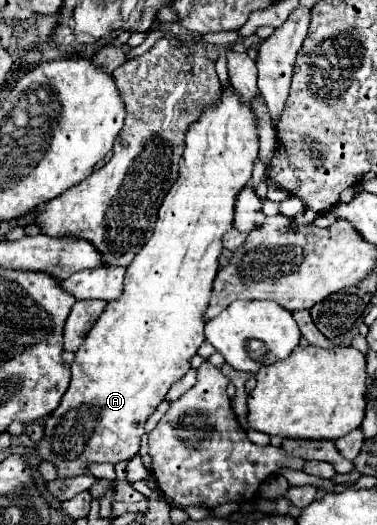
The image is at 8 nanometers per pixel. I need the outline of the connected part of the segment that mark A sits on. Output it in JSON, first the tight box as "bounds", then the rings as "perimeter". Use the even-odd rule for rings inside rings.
{"bounds":[36,86,258,478],"perimeter":[[[232,86],[228,90],[222,90],[222,100],[218,106],[206,110],[200,120],[196,120],[188,134],[186,134],[186,150],[182,154],[180,160],[180,176],[178,182],[172,186],[172,190],[166,194],[164,204],[158,212],[158,220],[156,220],[156,230],[152,234],[152,238],[148,240],[148,244],[136,254],[136,258],[132,260],[132,264],[126,268],[126,276],[124,276],[124,290],[122,296],[116,298],[114,302],[108,302],[106,310],[100,314],[100,318],[96,320],[96,324],[92,326],[92,330],[88,332],[88,336],[84,338],[84,342],[80,344],[76,358],[72,362],[72,382],[70,388],[66,390],[60,406],[42,422],[44,426],[44,438],[36,444],[36,454],[44,460],[56,466],[58,478],[74,478],[80,474],[90,474],[88,466],[92,462],[110,462],[110,464],[118,464],[122,460],[128,460],[132,456],[138,454],[140,450],[140,438],[144,434],[144,424],[150,418],[150,414],[156,410],[156,406],[164,400],[166,392],[170,390],[170,386],[174,382],[178,382],[188,370],[190,370],[190,358],[196,354],[196,350],[200,348],[200,344],[206,340],[204,338],[204,318],[202,312],[208,306],[208,298],[212,294],[212,282],[218,270],[218,256],[222,254],[222,236],[226,234],[226,230],[234,228],[232,226],[232,204],[236,202],[236,194],[250,182],[252,176],[252,168],[254,168],[254,160],[258,156],[258,134],[256,134],[256,124],[254,124],[254,114],[250,110],[250,102],[242,104],[236,96],[236,92],[232,90]]]}

